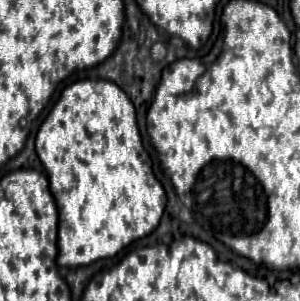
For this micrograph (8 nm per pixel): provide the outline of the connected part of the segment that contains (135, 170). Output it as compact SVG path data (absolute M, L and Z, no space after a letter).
M86 79L86 81L76 81L76 83L68 85L62 91L56 105L52 107L52 111L48 113L48 117L44 119L44 123L40 125L40 131L36 135L36 153L38 153L38 157L40 157L40 161L46 169L46 175L50 179L50 191L52 191L52 195L56 199L56 205L58 205L60 221L58 221L58 259L56 261L58 261L60 267L84 267L84 265L90 265L98 259L110 259L110 257L118 255L124 247L128 247L132 241L150 235L160 225L160 219L162 219L164 209L166 209L166 193L164 193L160 181L152 173L152 161L150 161L150 157L148 157L148 153L142 145L140 131L138 131L138 125L136 125L134 105L128 99L128 95L116 83L112 83L112 81L88 81Z

